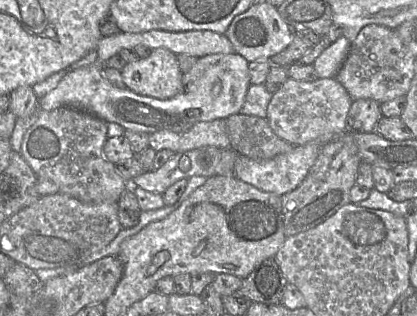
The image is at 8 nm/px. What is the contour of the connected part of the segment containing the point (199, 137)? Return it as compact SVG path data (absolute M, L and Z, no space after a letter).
M225 119L196 123L184 133L161 130L150 133L149 146L156 151L170 149L175 153L214 146L220 149L230 147Z

